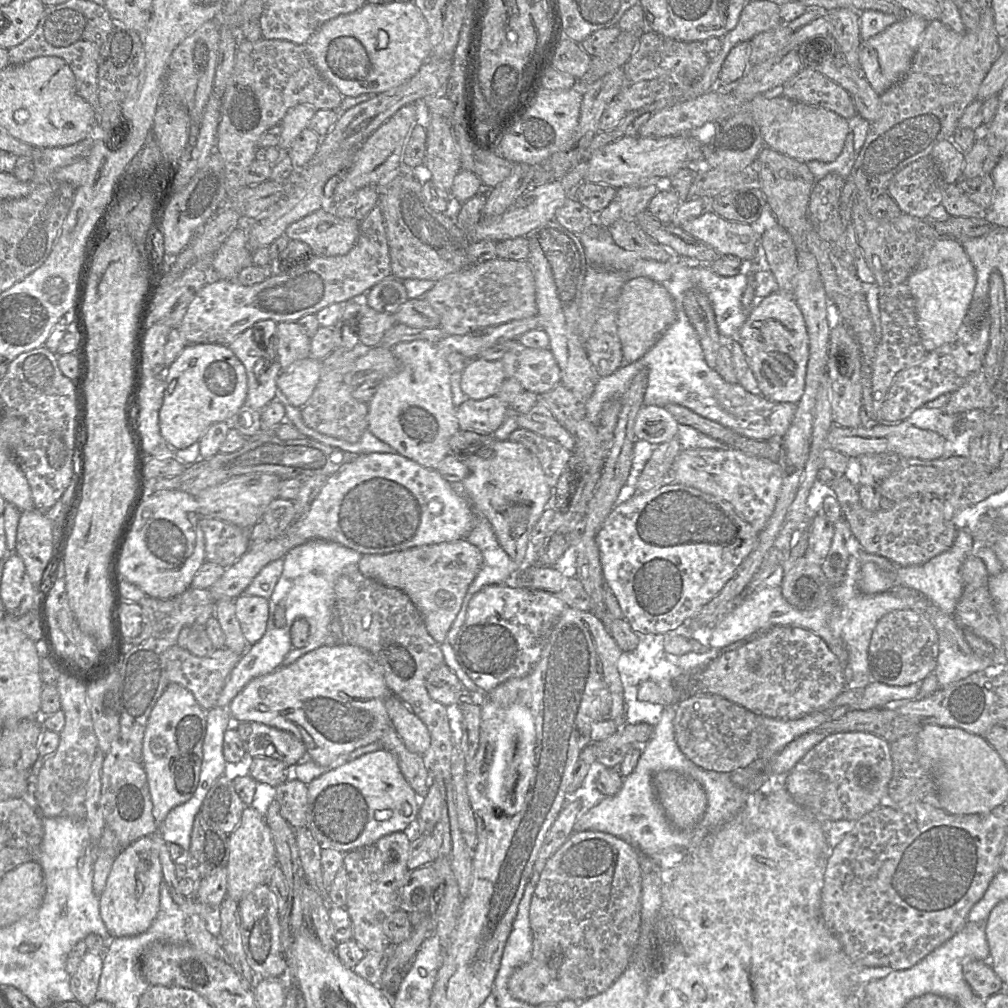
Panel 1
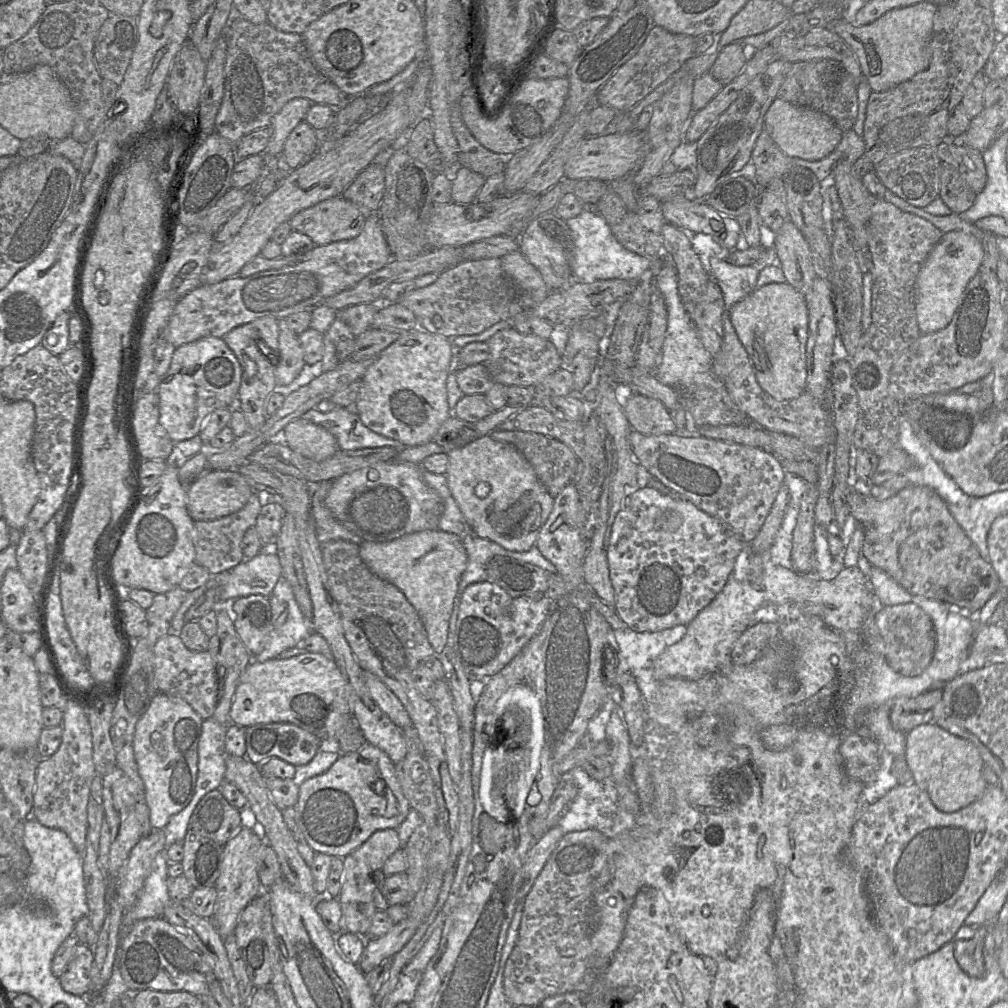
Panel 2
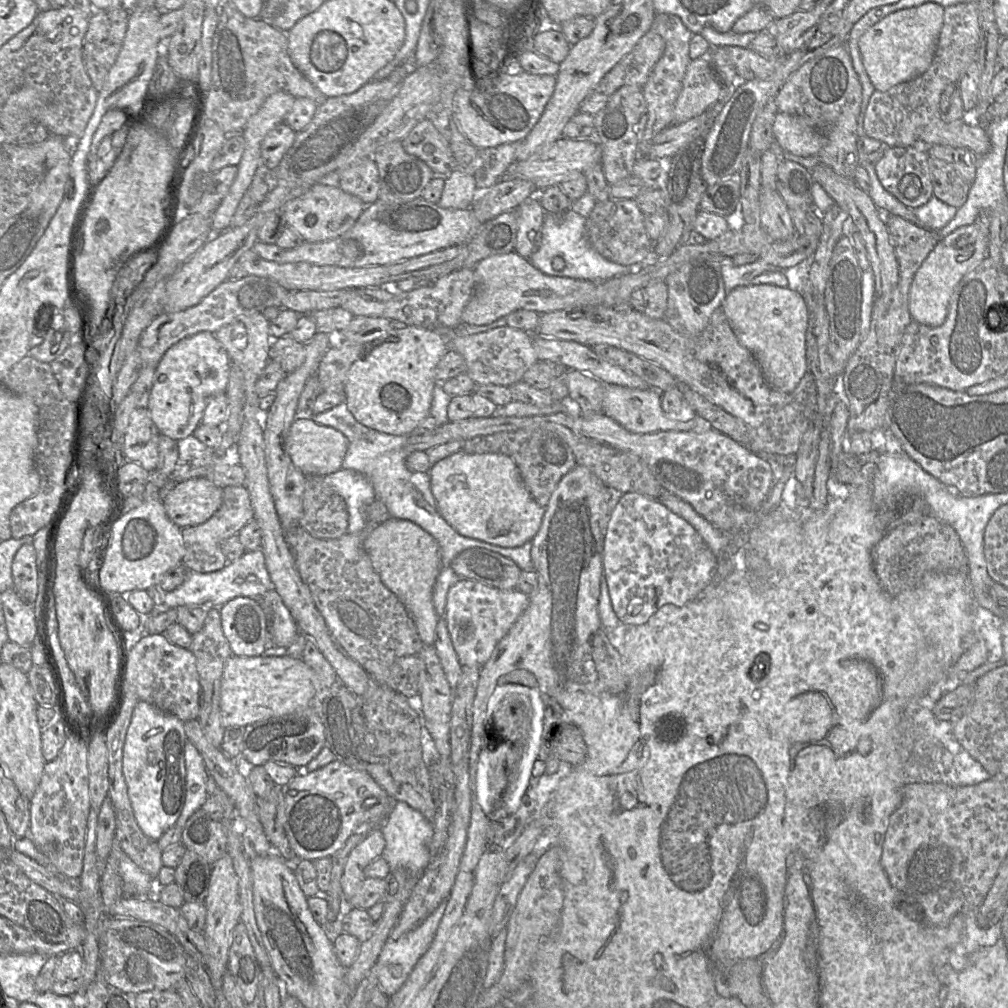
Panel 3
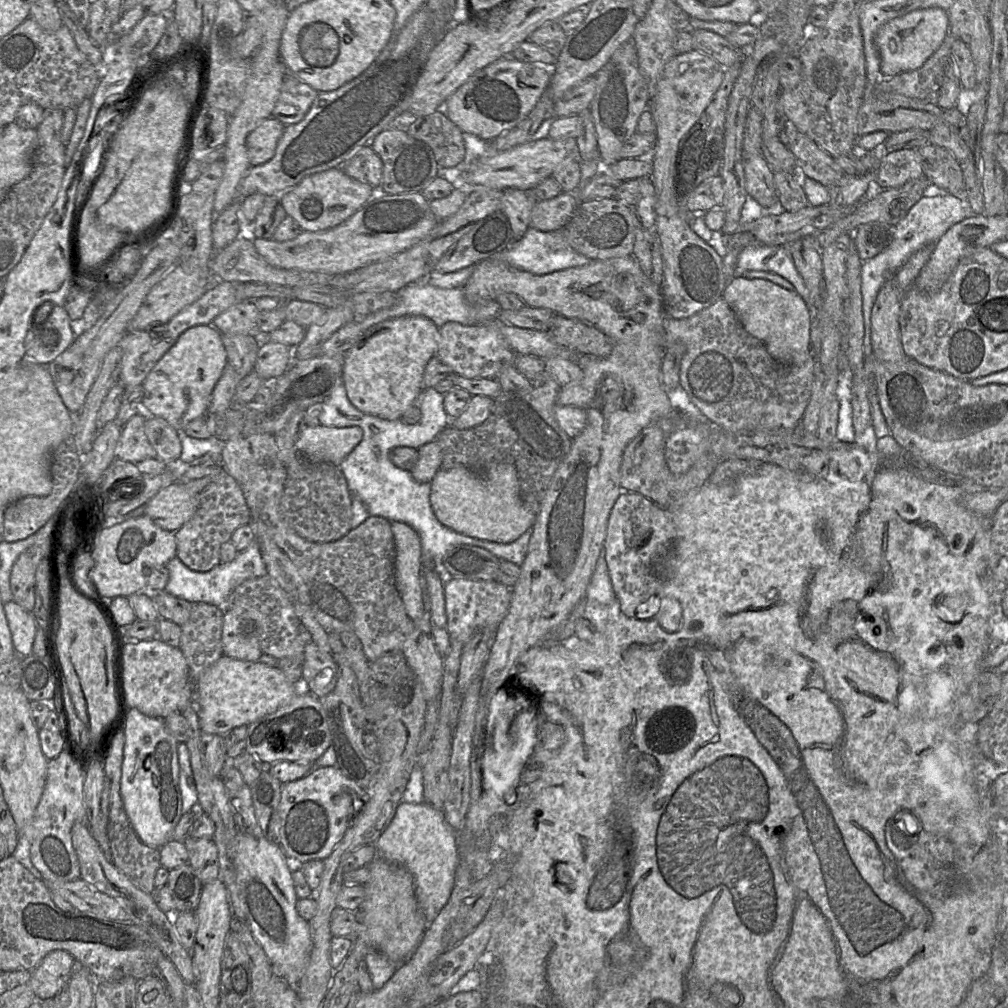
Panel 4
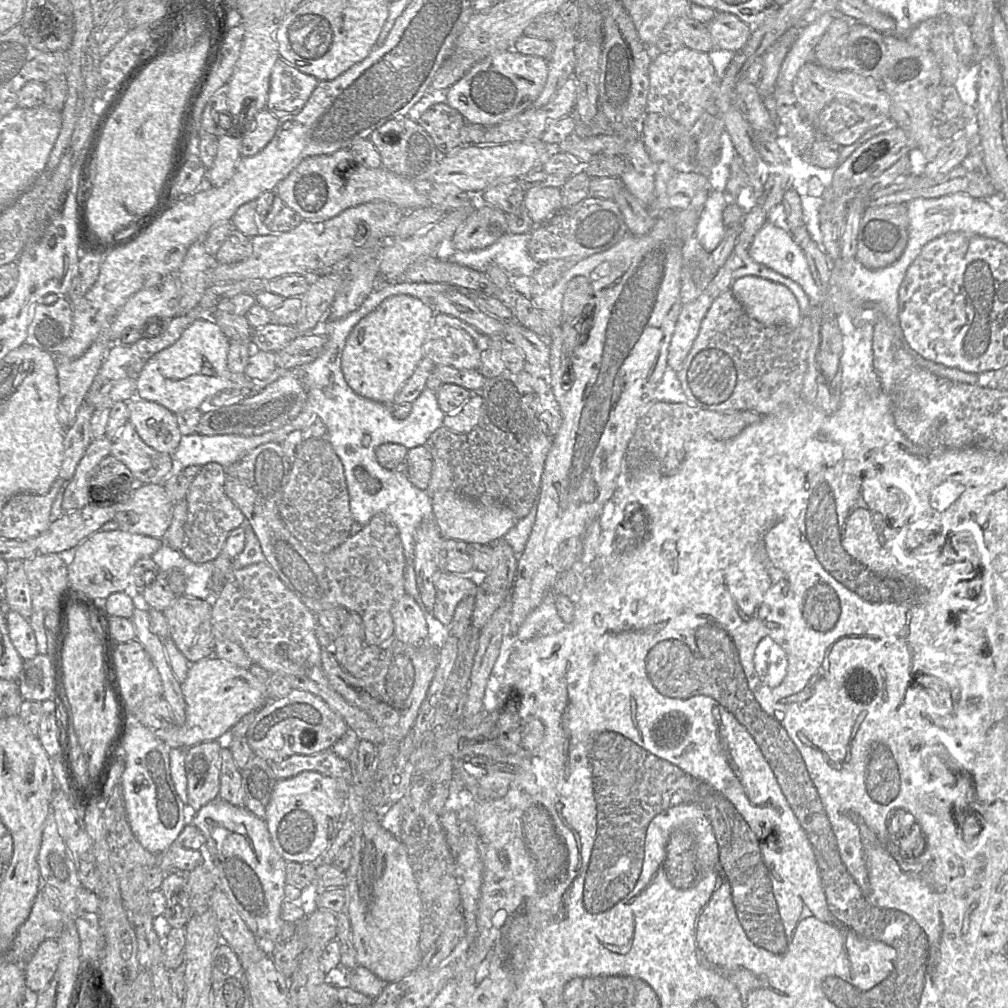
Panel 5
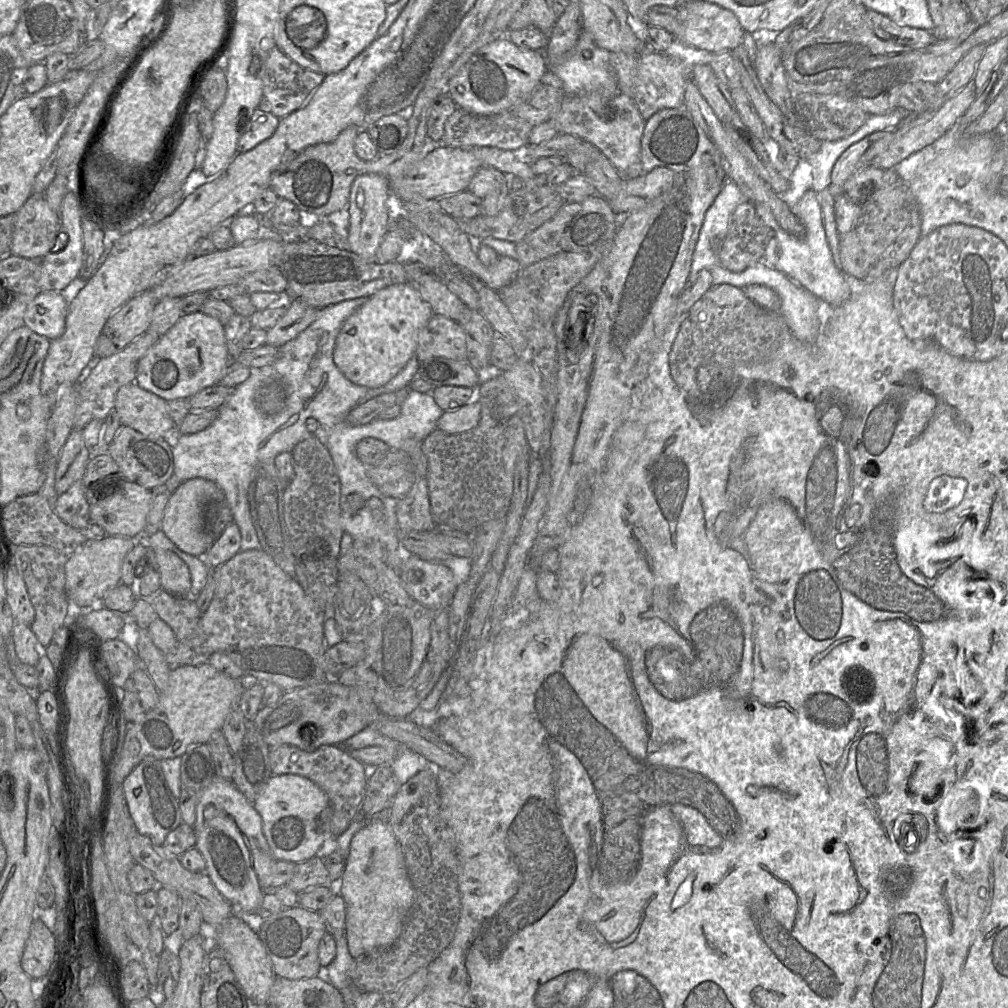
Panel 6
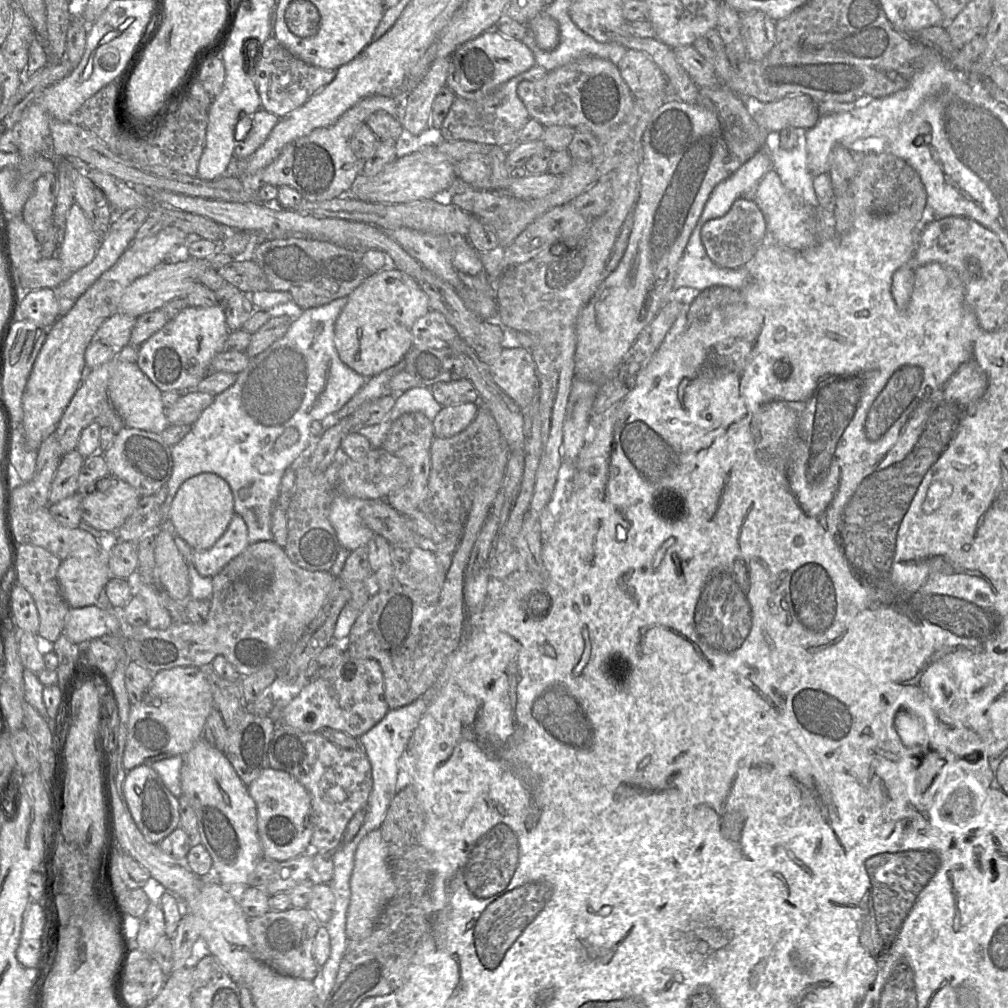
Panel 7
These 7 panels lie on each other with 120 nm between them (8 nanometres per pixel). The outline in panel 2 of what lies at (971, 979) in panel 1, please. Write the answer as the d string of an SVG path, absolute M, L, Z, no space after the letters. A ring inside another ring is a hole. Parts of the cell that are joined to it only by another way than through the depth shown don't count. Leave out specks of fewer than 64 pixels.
M980 926L973 938L959 941L955 949L955 958L960 968L974 978L985 975L983 944L986 934L987 926Z

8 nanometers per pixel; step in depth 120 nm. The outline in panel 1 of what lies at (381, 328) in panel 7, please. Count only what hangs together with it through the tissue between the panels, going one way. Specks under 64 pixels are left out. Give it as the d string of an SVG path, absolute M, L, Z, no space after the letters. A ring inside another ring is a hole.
M427 340L399 342L390 350L399 363L399 370L380 381L375 394L367 403L367 429L396 453L423 467L436 469L438 463L449 454L449 439L460 429L456 417L457 407L452 401L450 365L447 358L439 354L436 343Z

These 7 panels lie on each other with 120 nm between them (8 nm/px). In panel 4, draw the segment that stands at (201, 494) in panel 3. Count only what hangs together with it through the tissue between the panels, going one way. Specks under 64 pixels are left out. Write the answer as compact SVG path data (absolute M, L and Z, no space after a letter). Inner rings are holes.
M174 482L146 503L143 515L161 529L175 533L195 514L198 494Z

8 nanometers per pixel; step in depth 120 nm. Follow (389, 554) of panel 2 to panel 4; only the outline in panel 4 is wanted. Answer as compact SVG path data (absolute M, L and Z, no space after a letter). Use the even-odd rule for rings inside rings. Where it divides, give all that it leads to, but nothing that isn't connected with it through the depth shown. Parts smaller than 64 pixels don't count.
M392 521L394 536L395 584L410 619L420 621L426 612L423 606L420 575L422 571L421 541L418 533L408 524Z

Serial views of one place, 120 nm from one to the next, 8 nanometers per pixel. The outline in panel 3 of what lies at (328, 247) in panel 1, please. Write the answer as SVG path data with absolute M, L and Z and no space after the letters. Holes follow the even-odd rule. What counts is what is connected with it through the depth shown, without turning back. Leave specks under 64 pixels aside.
M317 182L298 198L285 203L282 212L287 226L294 229L306 242L332 240L349 231L366 205L357 196L341 190L339 185Z

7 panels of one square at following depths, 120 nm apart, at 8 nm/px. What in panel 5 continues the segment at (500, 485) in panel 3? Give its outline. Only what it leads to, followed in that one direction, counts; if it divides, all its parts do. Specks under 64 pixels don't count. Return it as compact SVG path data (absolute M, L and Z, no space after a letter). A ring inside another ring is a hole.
M440 491L431 497L434 518L442 537L466 543L493 543L502 537L519 519L507 507L480 503L453 491Z

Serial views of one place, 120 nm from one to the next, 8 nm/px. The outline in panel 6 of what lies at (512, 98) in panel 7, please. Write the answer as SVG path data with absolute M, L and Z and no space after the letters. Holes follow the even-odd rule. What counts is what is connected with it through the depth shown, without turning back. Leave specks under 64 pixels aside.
M548 69L528 101L516 104L498 114L477 115L458 107L445 122L443 145L490 146L511 151L518 149L529 143L530 132L536 125L547 122L560 111L565 96L562 80Z

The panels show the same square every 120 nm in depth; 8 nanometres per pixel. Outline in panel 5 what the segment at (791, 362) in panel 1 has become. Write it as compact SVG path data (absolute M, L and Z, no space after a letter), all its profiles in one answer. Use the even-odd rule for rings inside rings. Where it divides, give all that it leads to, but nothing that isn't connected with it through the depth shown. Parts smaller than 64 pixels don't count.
M748 275L734 280L730 289L747 314L760 323L795 329L803 319L796 297L782 284Z

